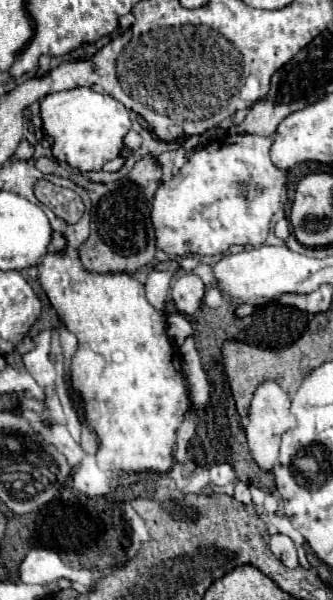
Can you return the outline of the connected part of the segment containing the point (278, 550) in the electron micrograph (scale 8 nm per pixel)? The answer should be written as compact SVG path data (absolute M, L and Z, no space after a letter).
M273 535L271 541L269 541L269 547L273 551L273 555L289 569L295 569L299 563L297 563L297 549L295 549L295 543L287 537L287 535Z

